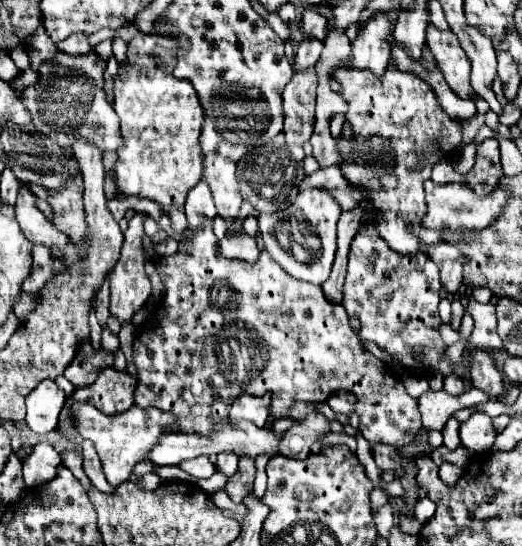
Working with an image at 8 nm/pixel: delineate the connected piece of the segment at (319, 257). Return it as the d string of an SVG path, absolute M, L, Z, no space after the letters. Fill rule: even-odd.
M305 190L299 192L295 202L275 214L259 214L259 230L269 256L293 278L321 284L329 278L333 258L335 258L335 238L337 220L341 216L341 206L325 190ZM287 214L299 214L287 216Z

